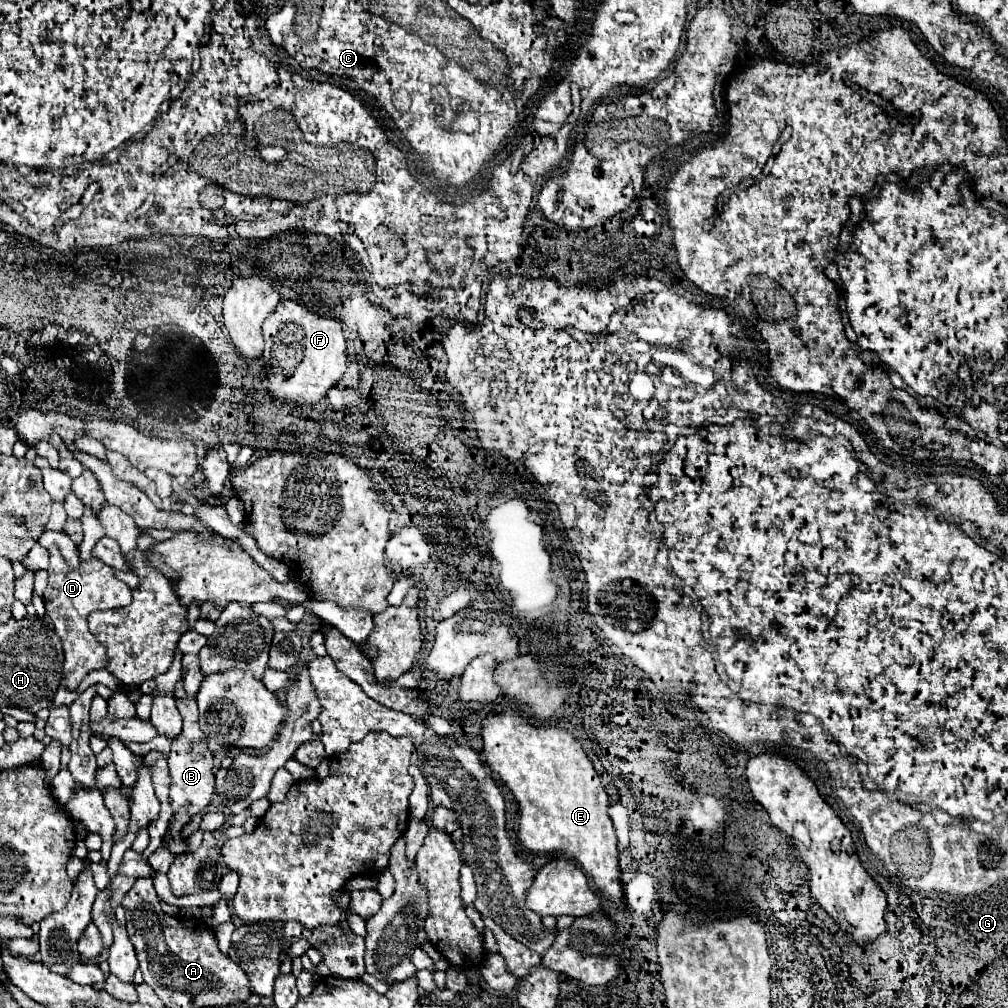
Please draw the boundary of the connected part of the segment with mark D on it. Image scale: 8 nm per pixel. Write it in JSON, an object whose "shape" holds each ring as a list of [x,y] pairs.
{"shape":[[[57,546],[49,548],[49,584],[43,592],[43,604],[45,612],[51,618],[55,632],[59,634],[63,642],[65,652],[65,664],[63,664],[63,686],[67,690],[77,690],[77,686],[83,682],[83,678],[93,672],[107,666],[107,650],[105,646],[89,632],[87,628],[87,616],[93,610],[125,608],[131,604],[131,588],[115,578],[115,570],[107,564],[101,564],[99,558],[81,560],[79,568],[71,568],[65,558],[61,556]]]}

